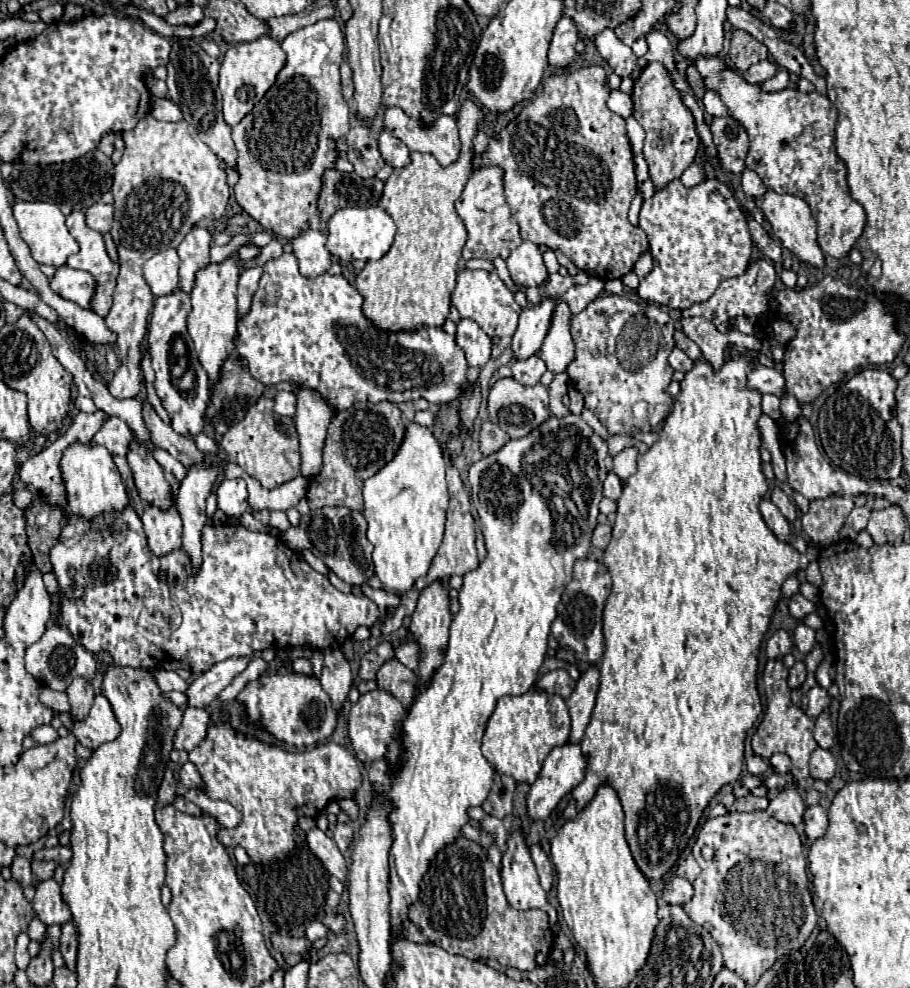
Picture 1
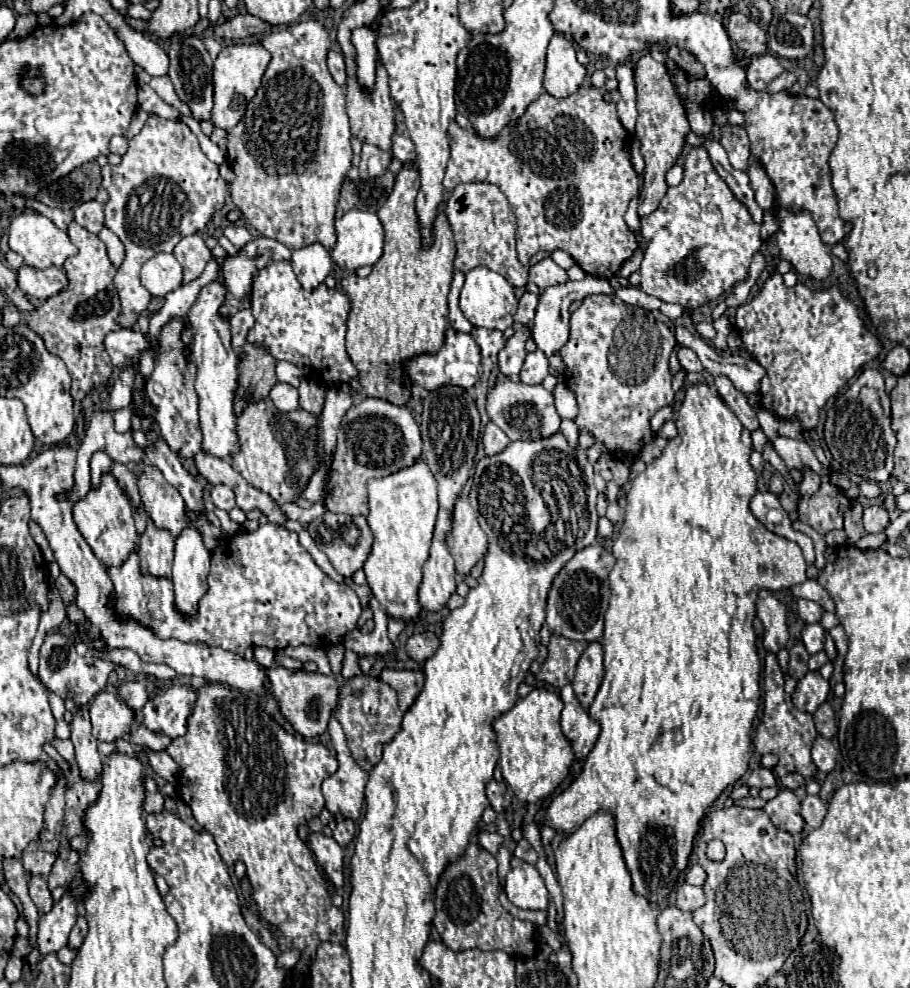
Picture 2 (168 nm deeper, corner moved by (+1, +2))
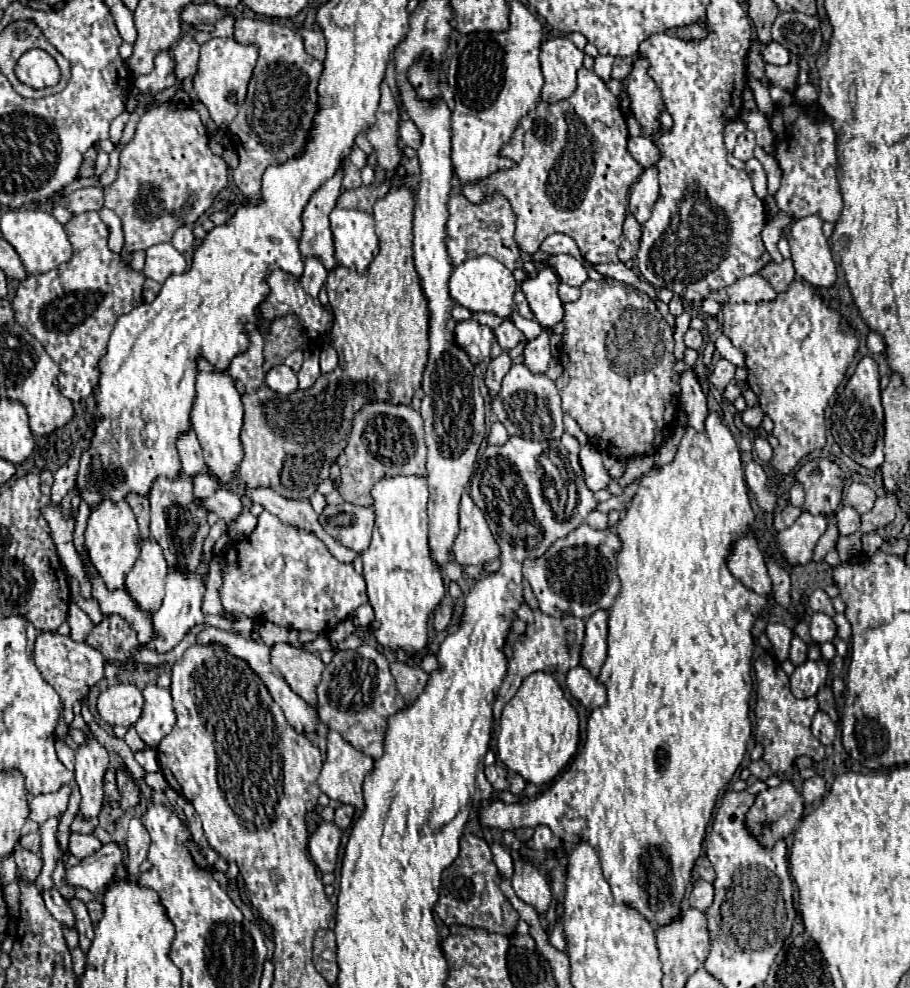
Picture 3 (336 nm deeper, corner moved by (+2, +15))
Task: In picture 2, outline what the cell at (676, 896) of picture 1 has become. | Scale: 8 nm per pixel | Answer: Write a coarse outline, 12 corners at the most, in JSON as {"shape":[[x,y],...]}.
{"shape":[[676,887],[676,907],[694,911],[706,903],[702,887]]}

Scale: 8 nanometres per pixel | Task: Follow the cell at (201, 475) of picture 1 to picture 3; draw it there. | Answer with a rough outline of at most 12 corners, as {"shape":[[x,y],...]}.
{"shape":[[207,562],[195,572],[169,570],[163,604],[151,616],[145,648],[165,654],[197,622],[242,633],[248,618],[230,622],[201,612]]}

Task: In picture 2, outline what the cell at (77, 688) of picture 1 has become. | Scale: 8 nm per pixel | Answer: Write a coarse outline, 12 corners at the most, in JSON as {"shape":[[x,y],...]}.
{"shape":[[86,705],[70,723],[76,765],[84,779],[96,779],[102,759],[90,733]]}

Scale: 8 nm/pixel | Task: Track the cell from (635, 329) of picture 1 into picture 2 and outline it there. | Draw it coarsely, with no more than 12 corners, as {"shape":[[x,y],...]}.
{"shape":[[584,297],[560,349],[576,425],[636,457],[674,403],[674,323]]}

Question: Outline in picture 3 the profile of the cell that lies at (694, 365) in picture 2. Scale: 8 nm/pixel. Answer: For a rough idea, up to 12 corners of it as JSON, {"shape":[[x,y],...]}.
{"shape":[[689,328],[685,334],[687,348],[699,350],[703,334]]}

